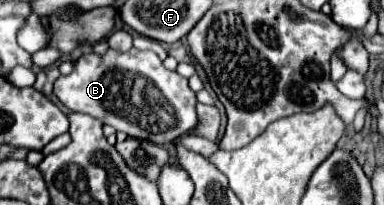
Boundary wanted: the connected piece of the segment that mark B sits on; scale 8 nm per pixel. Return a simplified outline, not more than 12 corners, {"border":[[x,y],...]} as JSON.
{"border":[[149,50],[87,52],[53,94],[161,146],[197,124],[187,78]]}

